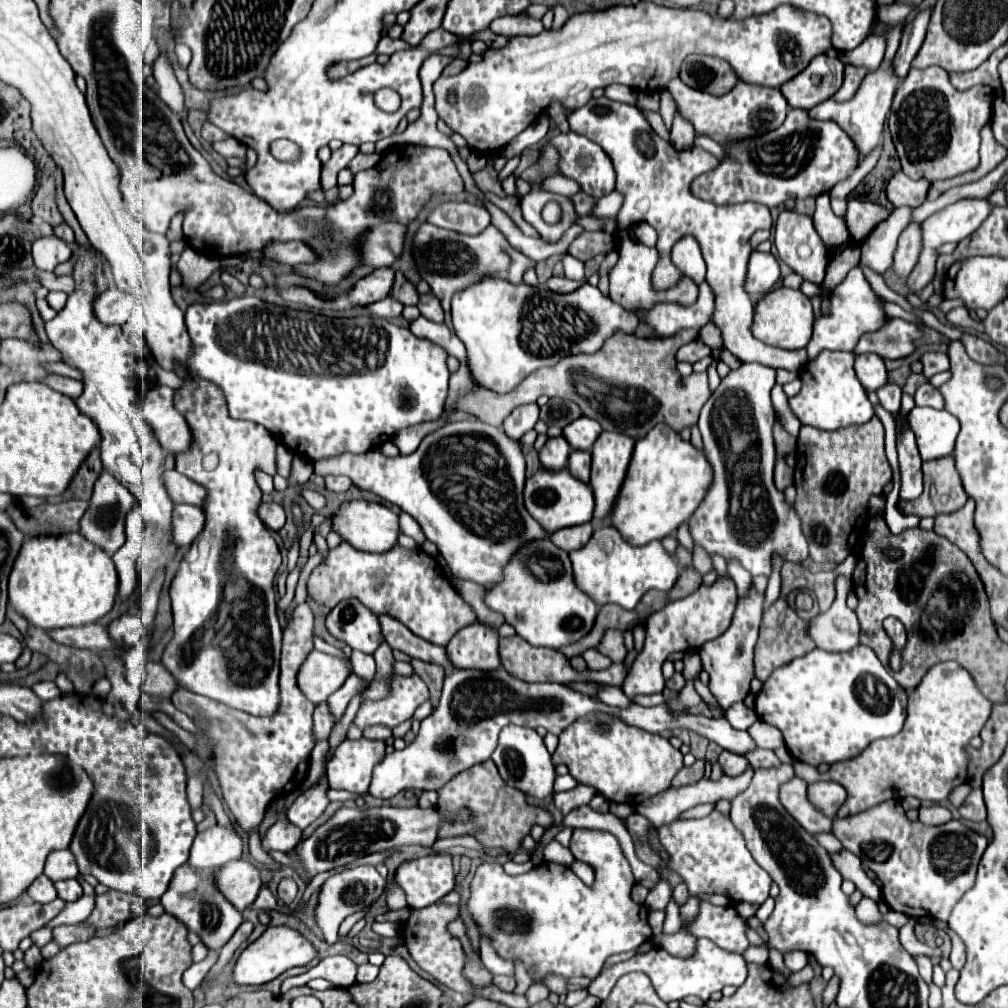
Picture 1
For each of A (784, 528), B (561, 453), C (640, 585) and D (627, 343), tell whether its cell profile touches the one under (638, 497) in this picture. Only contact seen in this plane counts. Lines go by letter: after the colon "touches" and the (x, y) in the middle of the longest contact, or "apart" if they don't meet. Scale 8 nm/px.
A: touches (709, 487)
B: apart
C: touches (629, 541)
D: touches (655, 425)

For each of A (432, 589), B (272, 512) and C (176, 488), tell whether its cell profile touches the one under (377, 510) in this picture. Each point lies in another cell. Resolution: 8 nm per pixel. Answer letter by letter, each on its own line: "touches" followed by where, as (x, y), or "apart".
A: touches (367, 551)
B: apart
C: apart

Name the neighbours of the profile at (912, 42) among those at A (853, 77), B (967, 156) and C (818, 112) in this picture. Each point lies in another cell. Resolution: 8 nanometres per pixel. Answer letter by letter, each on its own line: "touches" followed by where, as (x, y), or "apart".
A: apart
B: touches (906, 74)
C: touches (894, 73)

